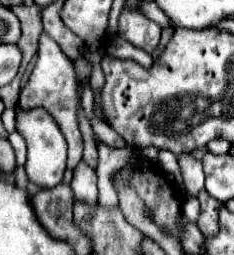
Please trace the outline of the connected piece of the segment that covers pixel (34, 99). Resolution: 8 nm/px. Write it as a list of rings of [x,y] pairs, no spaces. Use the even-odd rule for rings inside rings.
[[[47,34],[40,36],[36,68],[34,68],[30,80],[26,82],[24,90],[20,92],[18,104],[24,110],[44,108],[54,120],[58,120],[60,132],[64,134],[66,144],[68,144],[68,168],[74,170],[76,164],[82,160],[82,136],[80,136],[78,122],[76,122],[76,112],[78,112],[78,104],[80,104],[78,82],[76,82],[72,62],[68,60],[68,56],[64,56],[60,46]]]

